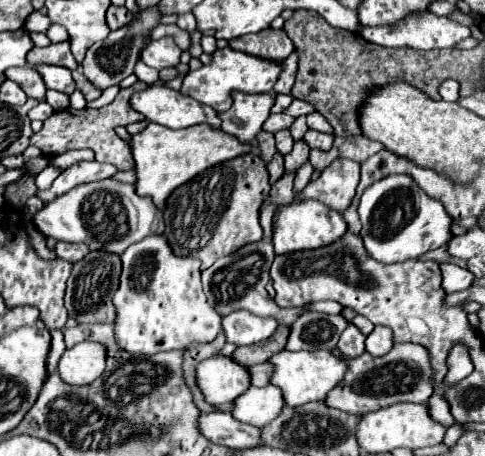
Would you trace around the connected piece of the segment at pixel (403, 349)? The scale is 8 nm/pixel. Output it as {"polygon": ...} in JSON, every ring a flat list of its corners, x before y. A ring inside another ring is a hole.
{"polygon":[[400,343,394,345,386,355,372,357,370,353,362,353,360,357,346,357,340,353,340,349,334,349,334,355,340,359,346,359,346,375,338,387,334,387,324,403,326,407,334,407,352,415,364,415,382,407,388,407,392,403,426,403,426,399,432,395,432,367,430,367,430,355,424,347,414,343]]}

